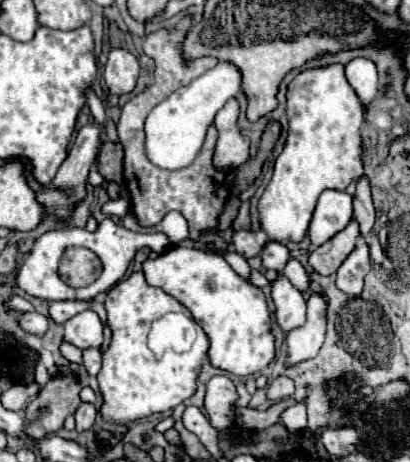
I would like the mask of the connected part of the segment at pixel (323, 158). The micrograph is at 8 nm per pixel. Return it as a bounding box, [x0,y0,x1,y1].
[258,65,364,243]

